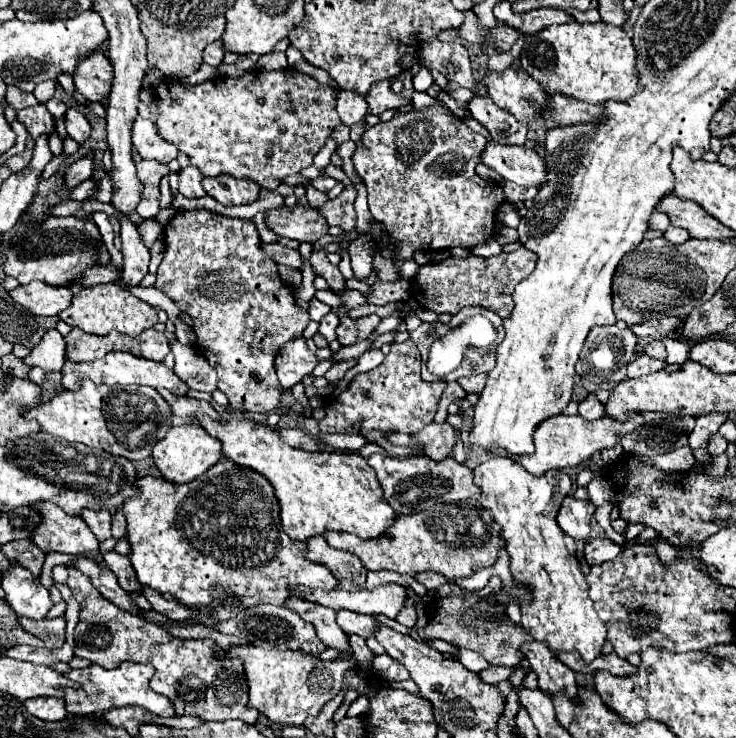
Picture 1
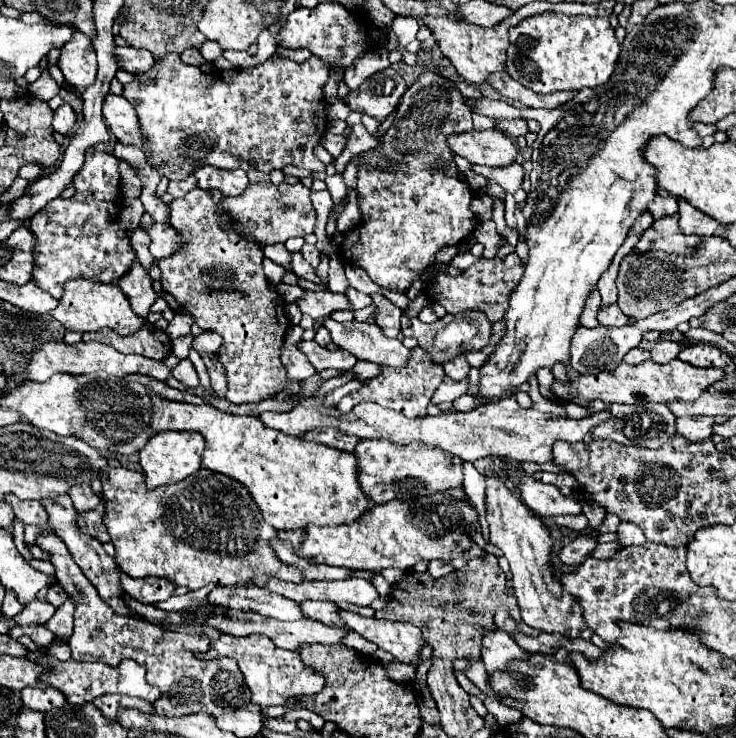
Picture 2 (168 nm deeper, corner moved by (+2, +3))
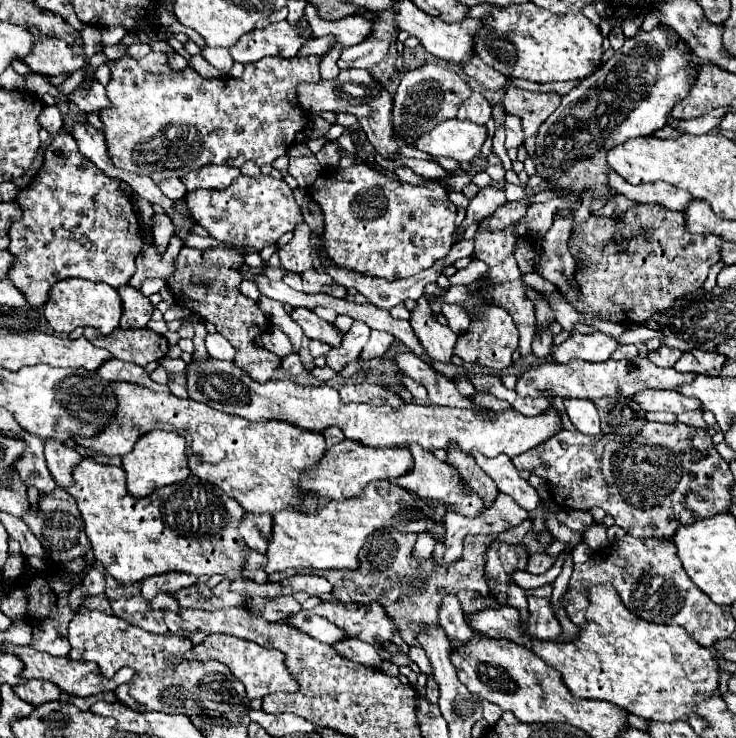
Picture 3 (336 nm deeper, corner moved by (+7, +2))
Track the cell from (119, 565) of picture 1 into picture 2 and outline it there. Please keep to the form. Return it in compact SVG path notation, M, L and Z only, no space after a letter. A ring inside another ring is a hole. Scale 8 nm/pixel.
M124 573L120 577L122 577L122 587L124 587L126 595L130 595L132 599L146 603L146 605L156 605L156 603L168 599L176 589L176 585L172 581L166 581L160 577L132 579L132 577L126 577Z

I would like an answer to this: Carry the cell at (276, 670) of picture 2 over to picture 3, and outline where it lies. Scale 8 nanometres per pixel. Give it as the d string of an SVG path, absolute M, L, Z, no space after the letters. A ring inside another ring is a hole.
M213 634L203 640L203 646L207 648L207 658L219 660L231 668L231 672L245 684L247 696L253 698L263 698L271 692L297 692L299 684L297 680L289 674L285 666L285 656L281 650L269 650L263 646L257 646L255 642L245 642L243 638L233 638L229 634Z

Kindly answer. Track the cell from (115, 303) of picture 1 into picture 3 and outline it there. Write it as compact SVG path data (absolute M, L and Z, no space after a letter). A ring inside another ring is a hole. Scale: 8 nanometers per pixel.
M69 278L57 282L49 292L49 302L45 304L45 318L51 324L53 330L61 334L71 334L79 326L93 326L101 334L111 334L119 328L119 320L123 314L121 298L115 288L109 288L105 284L93 284L89 280Z

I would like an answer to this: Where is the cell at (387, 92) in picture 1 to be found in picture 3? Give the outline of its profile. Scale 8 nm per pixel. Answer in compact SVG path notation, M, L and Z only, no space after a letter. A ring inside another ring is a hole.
M341 70L339 78L333 82L317 82L317 84L301 84L297 88L299 102L305 112L309 114L321 114L321 112L349 112L357 116L361 130L367 134L369 142L375 146L377 152L381 152L385 158L393 160L393 154L399 150L397 140L393 140L393 128L391 128L391 108L393 108L393 96L387 92L383 84L379 84L369 70Z

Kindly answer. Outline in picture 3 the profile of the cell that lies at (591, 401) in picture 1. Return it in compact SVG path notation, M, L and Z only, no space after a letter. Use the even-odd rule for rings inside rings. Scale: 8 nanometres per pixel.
M566 398L565 412L575 428L583 434L601 434L600 418L595 405L587 399Z

